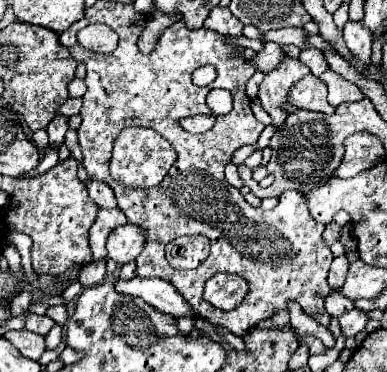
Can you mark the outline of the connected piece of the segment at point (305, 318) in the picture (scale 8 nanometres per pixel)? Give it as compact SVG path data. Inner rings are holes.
M288 302L288 312L290 312L290 326L298 336L328 336L326 344L334 346L336 338L324 328L320 326L312 316L308 316L296 302Z

